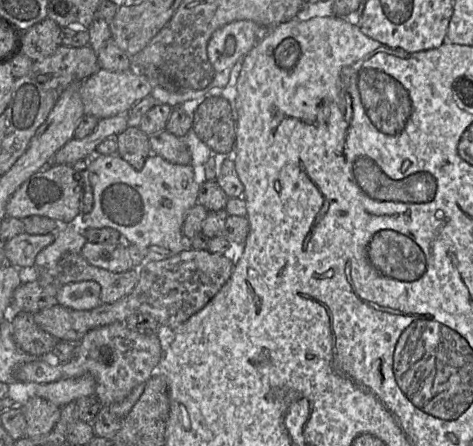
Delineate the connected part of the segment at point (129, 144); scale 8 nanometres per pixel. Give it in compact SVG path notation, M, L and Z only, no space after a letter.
M128 126L116 137L117 153L136 171L142 170L151 154L149 136L136 126Z

